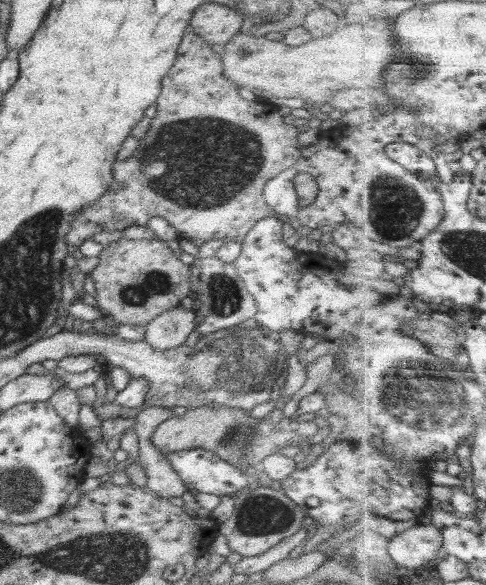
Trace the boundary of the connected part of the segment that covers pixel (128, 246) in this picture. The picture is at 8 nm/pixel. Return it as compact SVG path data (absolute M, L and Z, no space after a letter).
M124 237L104 247L98 265L89 274L95 285L96 306L111 324L146 325L157 315L181 307L180 302L191 294L191 266L178 258L177 248L161 239L126 239Z

